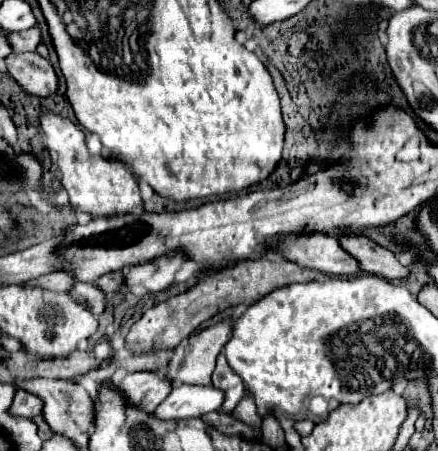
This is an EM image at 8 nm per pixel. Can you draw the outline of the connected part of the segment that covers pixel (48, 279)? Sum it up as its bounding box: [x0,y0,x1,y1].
[29,273,77,291]

